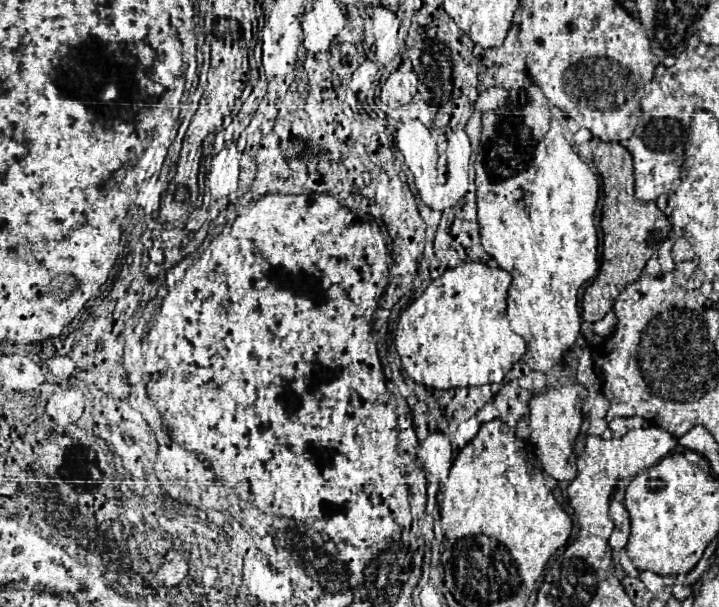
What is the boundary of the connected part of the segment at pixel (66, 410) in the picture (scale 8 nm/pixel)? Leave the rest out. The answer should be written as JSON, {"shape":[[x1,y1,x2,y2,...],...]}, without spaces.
{"shape":[[62,388,56,390,48,404,46,404,46,414,52,416,60,426,74,424,84,412,84,394,76,388]]}

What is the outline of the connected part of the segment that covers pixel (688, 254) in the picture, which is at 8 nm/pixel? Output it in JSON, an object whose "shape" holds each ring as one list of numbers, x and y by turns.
{"shape":[[676,238,674,246,672,246,672,258,676,262,692,258,692,246,690,246,690,242,686,238]]}

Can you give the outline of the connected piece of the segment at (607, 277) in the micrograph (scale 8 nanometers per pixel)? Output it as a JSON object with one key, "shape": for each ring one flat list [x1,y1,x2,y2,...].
{"shape":[[592,138,590,146,594,148,594,164,602,178,604,186,604,206,600,226,602,228,602,247,596,278,585,287,582,300,582,316,586,322,600,320,606,310,612,306,618,292,632,280,640,276,644,262,654,256,656,248,662,244,666,236,672,232,672,224,656,204,644,204,634,196,632,184,632,160,628,152,618,142,604,142,600,138]]}

